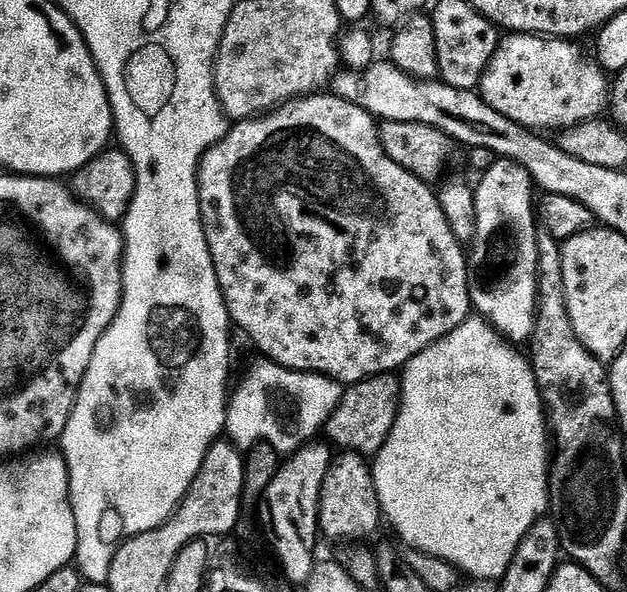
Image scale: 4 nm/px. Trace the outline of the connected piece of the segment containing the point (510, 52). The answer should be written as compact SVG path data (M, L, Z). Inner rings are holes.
M511 33L498 43L498 50L490 58L490 65L480 79L482 99L512 120L533 132L556 130L563 132L578 127L582 122L597 119L608 106L607 71L597 61L586 59L586 54L573 41L564 38L551 38L541 34Z

